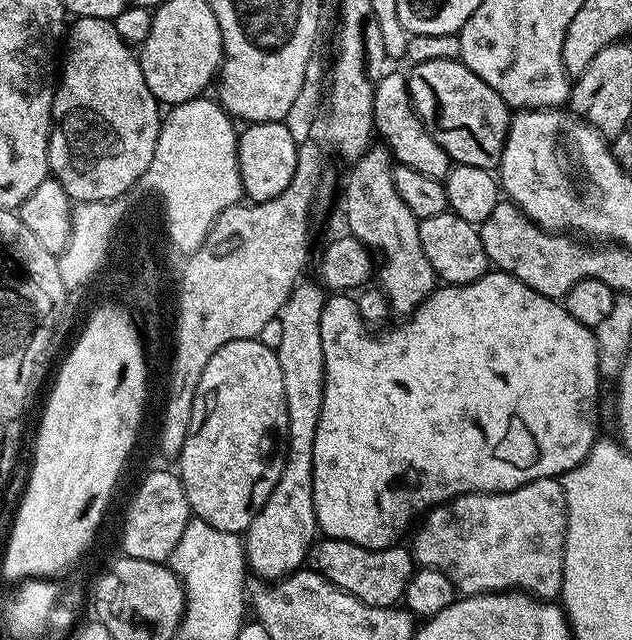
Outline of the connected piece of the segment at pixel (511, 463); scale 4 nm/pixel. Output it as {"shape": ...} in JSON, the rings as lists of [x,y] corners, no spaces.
{"shape":[[[492,269],[492,270],[489,270],[489,272],[488,272],[488,274],[487,274],[487,275],[483,275],[483,276],[482,276],[482,278],[481,278],[481,279],[479,279],[479,280],[478,280],[478,281],[474,281],[474,282],[473,282],[473,283],[467,283],[467,284],[466,284],[466,285],[462,285],[462,286],[461,286],[461,287],[454,287],[454,286],[451,286],[451,285],[440,285],[440,286],[437,286],[437,288],[436,288],[436,290],[435,290],[435,291],[433,291],[433,292],[432,292],[432,294],[430,294],[430,295],[428,295],[428,296],[426,296],[426,298],[425,298],[425,299],[423,299],[423,300],[422,300],[422,301],[421,301],[421,303],[420,303],[420,305],[419,305],[419,307],[417,307],[417,308],[416,308],[416,310],[415,310],[415,311],[413,311],[413,312],[412,312],[412,314],[411,314],[411,315],[409,315],[409,316],[407,316],[407,318],[405,318],[405,319],[404,319],[404,320],[403,320],[403,321],[400,321],[400,324],[398,324],[398,325],[397,325],[397,327],[392,327],[392,328],[391,328],[391,327],[392,327],[392,326],[389,326],[389,327],[388,327],[388,328],[387,328],[387,329],[384,329],[384,330],[388,330],[388,329],[389,329],[389,331],[384,331],[384,332],[382,332],[382,333],[381,333],[381,335],[371,335],[371,333],[370,333],[370,332],[368,332],[368,331],[371,331],[371,330],[370,330],[370,327],[369,327],[369,324],[367,324],[367,323],[365,323],[365,321],[364,321],[364,319],[363,319],[363,318],[362,318],[362,316],[361,316],[361,315],[360,315],[360,314],[359,314],[359,313],[358,313],[358,305],[357,305],[357,304],[356,304],[356,301],[355,301],[355,298],[353,298],[353,296],[352,296],[352,295],[351,295],[351,294],[348,294],[348,293],[332,293],[332,294],[329,294],[329,295],[328,295],[328,296],[327,296],[327,298],[325,298],[325,300],[324,300],[324,308],[323,308],[323,309],[322,309],[322,357],[323,357],[323,358],[324,358],[324,400],[323,400],[323,401],[322,401],[322,411],[321,411],[321,413],[320,413],[320,416],[319,416],[319,417],[318,417],[318,431],[317,431],[317,432],[316,432],[316,433],[314,433],[314,513],[315,513],[315,514],[316,514],[316,525],[317,525],[317,528],[319,528],[319,530],[320,530],[320,531],[321,531],[321,532],[323,532],[323,534],[324,534],[324,535],[325,535],[325,536],[327,536],[327,538],[329,538],[329,539],[345,539],[345,540],[346,540],[346,541],[350,541],[350,542],[351,542],[351,543],[353,543],[353,544],[354,544],[354,545],[362,545],[362,546],[363,546],[363,547],[365,547],[365,548],[366,548],[366,549],[370,549],[370,550],[371,550],[371,551],[373,551],[373,550],[374,550],[374,549],[386,549],[386,548],[387,548],[387,547],[390,547],[390,546],[393,546],[393,545],[396,545],[396,544],[399,544],[399,543],[400,543],[400,542],[401,542],[401,539],[400,539],[400,534],[402,534],[402,533],[403,533],[403,531],[404,531],[404,530],[406,530],[406,529],[407,529],[407,527],[408,527],[408,526],[410,526],[410,527],[409,527],[409,528],[411,528],[411,527],[412,527],[412,526],[413,526],[413,523],[414,523],[414,520],[415,520],[415,519],[416,519],[416,518],[417,518],[417,517],[420,517],[420,516],[423,516],[423,515],[424,515],[424,514],[425,514],[425,513],[427,513],[427,512],[429,512],[429,511],[431,511],[431,510],[432,510],[432,508],[434,508],[434,507],[438,507],[438,506],[440,506],[440,504],[441,504],[441,503],[451,503],[451,502],[452,502],[452,500],[453,500],[453,499],[456,499],[456,498],[458,498],[458,497],[459,497],[459,495],[469,495],[469,494],[470,494],[470,493],[474,493],[474,492],[475,492],[475,491],[481,491],[481,492],[482,492],[482,494],[483,494],[483,495],[489,495],[489,494],[490,494],[490,493],[498,493],[498,492],[499,492],[499,491],[513,491],[513,490],[514,490],[514,489],[518,489],[518,488],[519,488],[519,487],[521,487],[521,486],[522,486],[522,485],[526,485],[526,484],[527,484],[527,483],[529,483],[529,482],[530,482],[530,481],[538,481],[538,480],[539,480],[539,479],[555,479],[555,478],[557,478],[557,477],[563,477],[563,476],[564,476],[564,475],[565,475],[565,474],[566,474],[566,472],[567,472],[567,471],[569,471],[569,470],[570,470],[570,469],[574,469],[574,468],[575,468],[575,467],[576,467],[576,466],[578,466],[578,464],[579,464],[579,463],[581,463],[581,462],[582,462],[582,461],[583,461],[583,459],[585,459],[585,457],[587,457],[587,455],[588,455],[588,454],[589,454],[589,453],[590,453],[590,449],[591,449],[591,448],[592,448],[592,447],[593,447],[593,446],[594,446],[594,444],[595,444],[595,443],[596,443],[596,440],[597,440],[597,438],[598,438],[598,432],[596,432],[596,426],[598,426],[598,425],[599,425],[599,423],[600,423],[600,383],[601,383],[601,384],[602,384],[602,376],[601,376],[601,373],[600,373],[600,366],[599,366],[599,365],[598,365],[598,345],[597,345],[597,344],[596,344],[596,332],[595,332],[595,330],[593,330],[593,328],[591,328],[591,327],[587,327],[587,326],[586,326],[586,325],[582,325],[582,321],[574,321],[574,317],[570,317],[570,313],[566,313],[566,309],[565,309],[565,308],[564,308],[564,304],[563,304],[563,302],[560,302],[560,301],[557,301],[557,300],[555,300],[555,299],[551,299],[551,298],[550,298],[550,297],[546,297],[546,296],[545,296],[545,295],[543,295],[543,294],[542,294],[542,293],[538,293],[538,292],[537,292],[537,291],[535,291],[535,290],[534,290],[534,289],[530,289],[530,285],[522,285],[522,281],[518,281],[518,280],[517,280],[517,279],[516,279],[516,278],[514,278],[514,276],[513,276],[513,275],[508,275],[508,274],[506,274],[506,273],[505,273],[505,272],[504,272],[504,271],[502,271],[502,270],[499,270],[499,269]]]}

